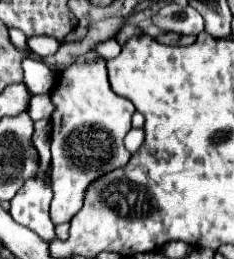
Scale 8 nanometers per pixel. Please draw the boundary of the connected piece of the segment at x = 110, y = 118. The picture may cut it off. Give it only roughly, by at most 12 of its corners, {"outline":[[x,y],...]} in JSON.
{"outline":[[105,59],[71,65],[51,93],[51,221],[127,165],[135,107]]}

